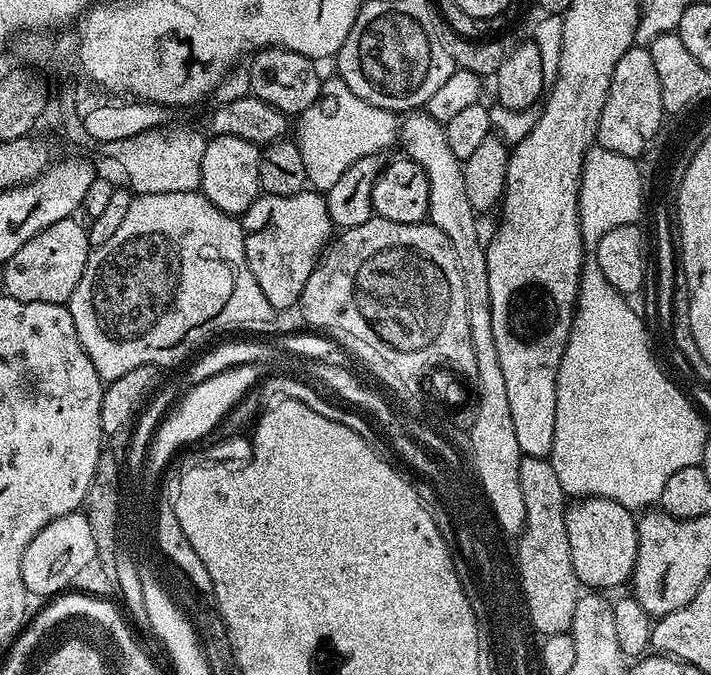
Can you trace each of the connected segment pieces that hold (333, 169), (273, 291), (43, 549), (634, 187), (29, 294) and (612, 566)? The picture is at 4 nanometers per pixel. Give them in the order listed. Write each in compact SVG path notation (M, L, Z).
M333 78L321 83L320 97L300 113L294 124L294 139L302 150L309 185L316 190L327 190L358 162L358 158L381 155L383 148L395 145L399 131L397 113L358 98L344 80Z
M305 190L289 196L261 194L244 211L244 253L250 274L262 286L266 302L277 310L295 309L310 274L320 263L334 236L327 199L319 191Z
M77 510L62 518L54 518L50 526L42 526L34 534L34 542L22 554L22 582L33 597L52 598L63 593L73 583L75 574L98 556L98 542L90 531L90 522L83 511Z
M587 154L580 179L580 229L585 245L602 242L602 234L618 226L637 223L644 212L646 185L640 173L640 165L630 156L592 156Z
M76 218L62 222L54 222L54 226L46 226L42 234L34 234L14 258L10 258L2 266L4 272L3 291L18 302L50 302L67 305L74 294L74 286L82 282L82 274L86 270L90 245L88 229Z
M585 496L569 503L566 514L566 538L570 538L570 558L574 574L585 589L606 590L604 588L616 588L619 584L627 585L631 581L634 562L638 558L636 521L633 509L622 506L610 498Z

